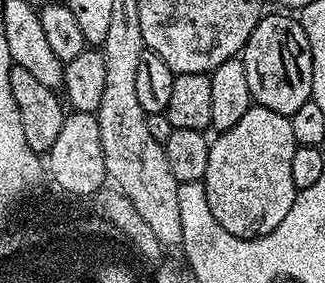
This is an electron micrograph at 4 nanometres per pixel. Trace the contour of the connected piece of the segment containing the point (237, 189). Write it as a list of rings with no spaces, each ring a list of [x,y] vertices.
[[[253,106],[236,125],[215,138],[208,146],[210,158],[202,181],[210,214],[238,238],[249,240],[270,234],[294,206],[298,191],[293,177],[294,150],[298,145],[289,117]]]

